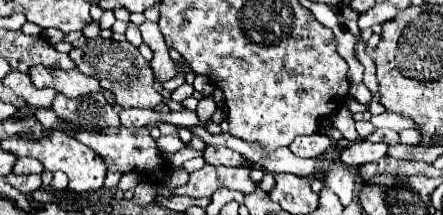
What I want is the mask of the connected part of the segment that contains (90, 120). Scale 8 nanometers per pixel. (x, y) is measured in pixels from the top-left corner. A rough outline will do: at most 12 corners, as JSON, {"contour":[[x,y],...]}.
{"contour":[[102,93],[66,99],[52,109],[88,131],[120,127],[118,113]]}

